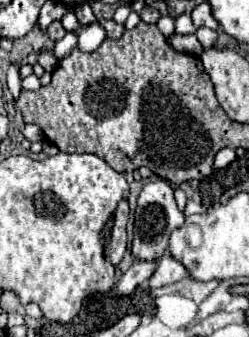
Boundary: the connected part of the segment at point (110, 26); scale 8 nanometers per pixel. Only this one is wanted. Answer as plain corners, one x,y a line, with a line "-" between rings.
98,20
98,22
100,22
100,26
106,30
106,36
108,36
108,38
118,40
118,38
122,36
122,32
124,32
124,26
116,24
114,20

